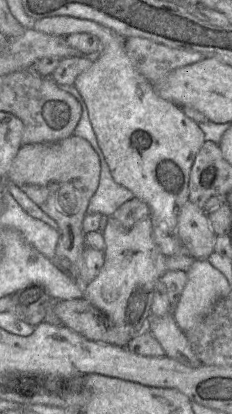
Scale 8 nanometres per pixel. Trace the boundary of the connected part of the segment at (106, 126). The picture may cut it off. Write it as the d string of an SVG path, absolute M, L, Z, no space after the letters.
M51 16L51 17L37 19L34 25L34 29L43 33L56 35L56 36L62 36L62 37L66 37L74 33L89 33L96 36L100 40L102 44L102 48L99 51L97 58L93 60L93 63L89 69L87 69L86 71L84 71L83 73L79 74L76 77L74 85L85 101L85 104L88 110L89 120L91 122L99 147L101 148L103 152L103 155L108 164L110 173L114 181L126 187L127 189L129 189L135 195L135 197L143 200L145 203L148 204L151 211L150 218L153 221L155 226L168 227L169 229L176 231L178 213L181 207L187 201L189 201L188 185L189 185L191 167L193 165L193 162L197 153L199 152L200 148L206 141L205 134L199 127L199 124L195 122L194 120L192 120L191 118L189 118L188 116L186 116L180 106L161 98L157 94L157 92L154 89L153 84L136 69L136 67L130 60L129 56L127 55L125 46L124 46L125 38L121 36L120 34L116 33L115 31L113 31L112 29L106 26L103 26L101 24L98 24L97 22L94 22L92 20L80 19L80 18L71 17L71 16Z

